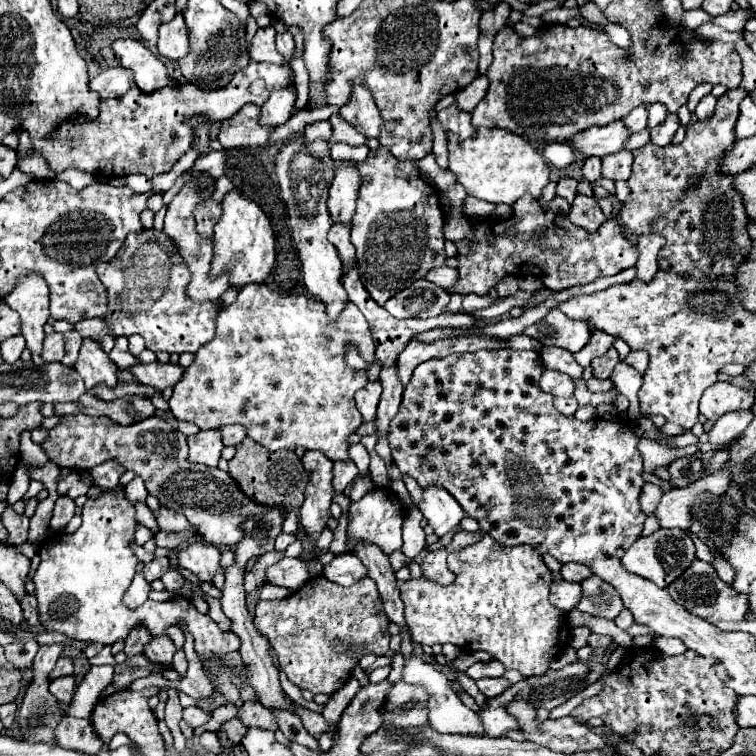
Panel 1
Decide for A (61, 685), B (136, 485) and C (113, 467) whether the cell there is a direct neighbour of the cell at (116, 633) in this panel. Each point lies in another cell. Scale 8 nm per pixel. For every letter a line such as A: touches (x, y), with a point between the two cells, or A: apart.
A: apart
B: touches (127, 498)
C: touches (111, 488)

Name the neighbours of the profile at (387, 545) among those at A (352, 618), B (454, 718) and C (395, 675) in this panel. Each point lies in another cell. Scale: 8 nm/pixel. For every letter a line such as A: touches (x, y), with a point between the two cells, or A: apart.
A: apart
B: apart
C: apart

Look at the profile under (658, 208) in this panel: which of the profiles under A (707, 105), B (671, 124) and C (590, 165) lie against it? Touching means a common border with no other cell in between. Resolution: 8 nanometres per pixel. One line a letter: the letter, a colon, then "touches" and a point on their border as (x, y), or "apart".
A: touches (712, 113)
B: touches (659, 146)
C: apart

